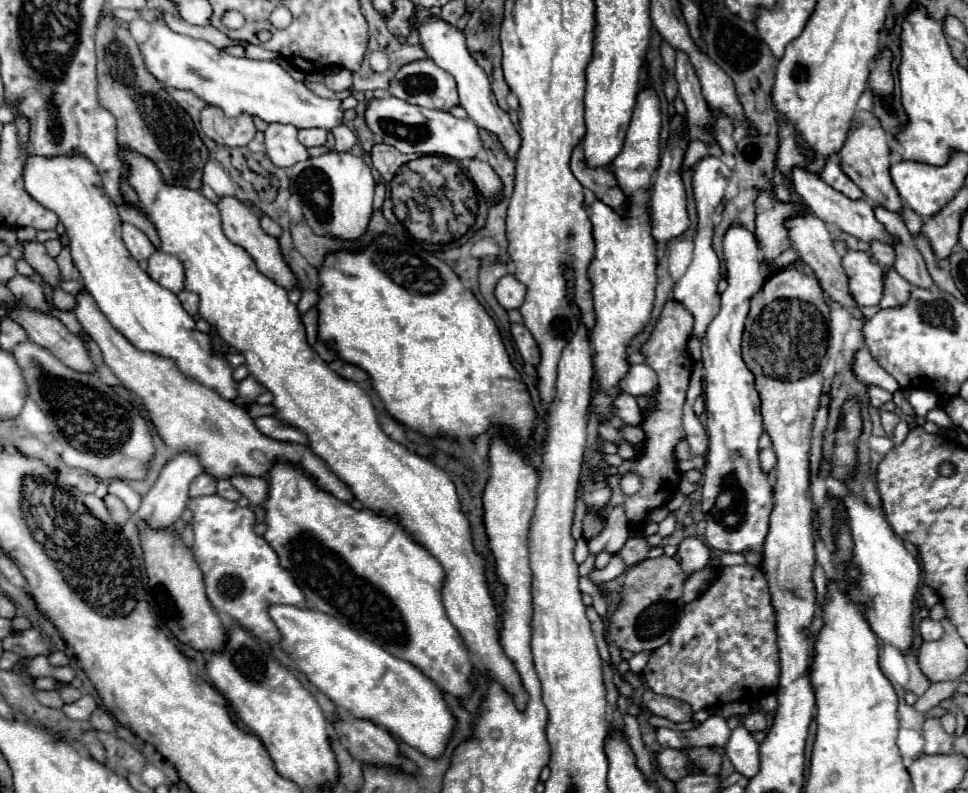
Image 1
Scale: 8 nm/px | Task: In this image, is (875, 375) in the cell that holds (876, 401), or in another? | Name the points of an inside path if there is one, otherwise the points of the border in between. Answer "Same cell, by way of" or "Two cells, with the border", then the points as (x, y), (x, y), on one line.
Two cells, with the border (868, 386), (876, 385), (877, 387), (881, 387), (881, 389), (886, 389), (887, 391), (894, 393)

